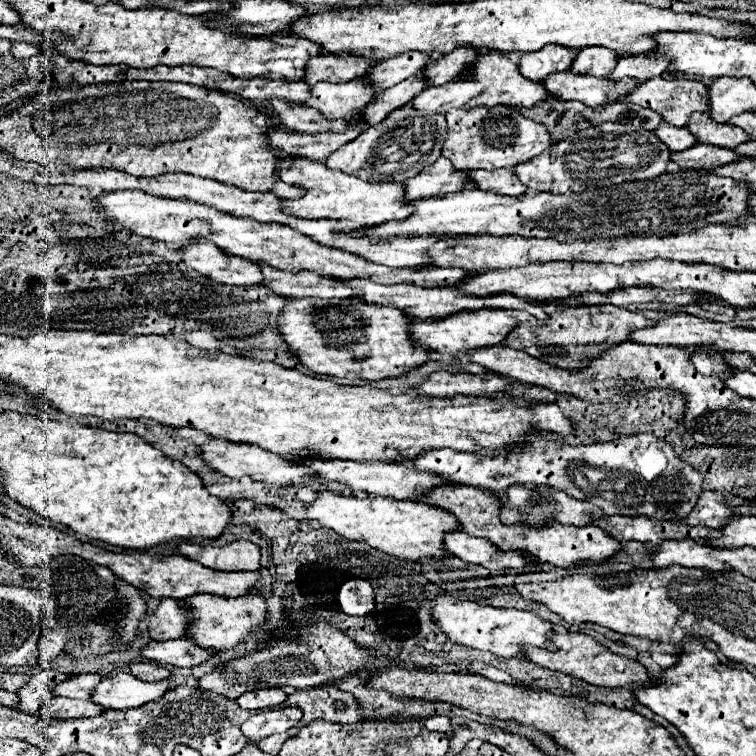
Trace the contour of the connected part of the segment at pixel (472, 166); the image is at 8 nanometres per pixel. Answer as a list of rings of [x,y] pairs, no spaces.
[[[494,106],[490,110],[486,108],[456,108],[452,112],[446,112],[446,124],[448,124],[448,136],[442,148],[442,156],[448,158],[454,168],[468,172],[468,170],[496,170],[496,168],[512,168],[520,162],[532,160],[540,152],[552,146],[550,134],[542,124],[536,124],[534,120],[528,120],[518,114],[512,106]]]

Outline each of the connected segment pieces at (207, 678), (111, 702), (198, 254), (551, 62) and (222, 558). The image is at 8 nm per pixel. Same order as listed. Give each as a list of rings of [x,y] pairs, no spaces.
[[[248,656],[218,664],[212,672],[200,678],[200,688],[222,694],[230,700],[240,698],[244,692],[256,690],[256,680],[248,676],[248,672],[252,672],[252,660],[246,658]]]
[[[118,672],[108,674],[100,684],[96,686],[96,692],[92,692],[90,700],[104,710],[128,710],[138,708],[146,702],[152,702],[160,698],[168,690],[168,682],[142,682],[132,674]]]
[[[208,240],[190,242],[182,248],[184,264],[198,270],[214,282],[236,284],[236,286],[260,286],[264,284],[260,266],[244,258],[224,254],[216,244]]]
[[[548,44],[538,52],[522,54],[518,68],[520,68],[524,78],[540,82],[548,74],[566,72],[570,68],[574,56],[576,56],[576,50],[570,50],[570,48],[564,48],[564,46],[556,46],[556,44]]]
[[[236,540],[222,548],[180,542],[178,552],[190,560],[200,562],[206,568],[222,572],[252,572],[260,568],[260,548],[248,540]]]

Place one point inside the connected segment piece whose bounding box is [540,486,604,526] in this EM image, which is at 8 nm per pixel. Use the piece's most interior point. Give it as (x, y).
(575, 512)

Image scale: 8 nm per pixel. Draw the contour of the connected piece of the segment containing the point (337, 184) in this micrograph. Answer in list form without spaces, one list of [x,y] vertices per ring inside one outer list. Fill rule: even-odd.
[[[294,158],[292,162],[280,162],[278,176],[288,184],[306,190],[306,194],[300,200],[290,200],[282,204],[282,210],[286,214],[298,218],[352,220],[362,226],[376,226],[388,220],[408,218],[412,212],[412,206],[404,202],[404,186],[400,182],[370,184],[358,180],[356,176],[348,176],[342,170],[330,170],[322,162],[312,162],[308,158]]]

